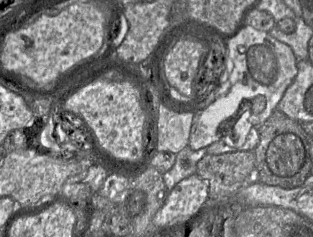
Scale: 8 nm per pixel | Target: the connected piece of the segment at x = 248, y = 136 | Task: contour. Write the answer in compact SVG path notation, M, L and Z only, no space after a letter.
M240 119L231 134L222 136L207 147L207 154L222 154L234 151L253 150L259 142L258 127L248 119Z

